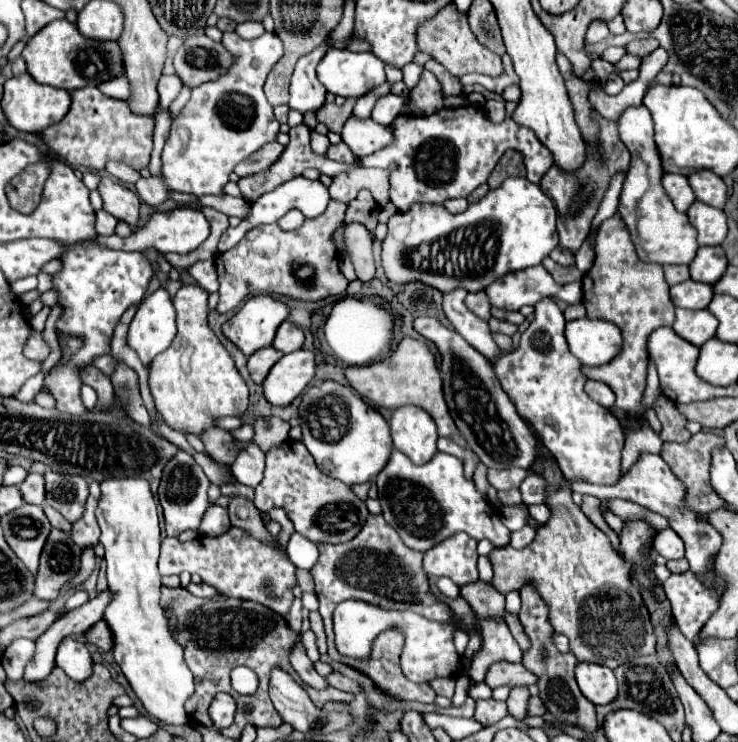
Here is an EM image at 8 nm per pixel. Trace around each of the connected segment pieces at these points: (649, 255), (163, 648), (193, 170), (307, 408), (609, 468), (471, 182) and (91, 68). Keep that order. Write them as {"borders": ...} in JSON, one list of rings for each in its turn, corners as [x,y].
{"borders":[[[[629,106],[619,116],[619,136],[631,152],[631,168],[627,172],[621,196],[619,196],[619,216],[625,222],[637,250],[637,256],[643,262],[657,264],[689,264],[697,252],[697,232],[689,224],[687,216],[677,212],[665,190],[661,188],[661,160],[653,140],[651,114],[645,106]]],[[[129,476],[123,480],[101,480],[101,498],[97,506],[97,522],[101,526],[101,544],[105,546],[109,590],[115,592],[103,620],[107,620],[115,648],[113,656],[125,674],[137,700],[151,718],[165,724],[187,724],[185,702],[193,696],[193,676],[183,660],[183,648],[167,628],[165,610],[159,606],[161,576],[157,572],[159,558],[159,520],[157,506],[147,480]]],[[[235,32],[223,34],[223,46],[235,56],[235,64],[219,78],[191,90],[189,102],[171,124],[169,138],[161,154],[161,177],[141,177],[135,184],[139,198],[156,208],[167,200],[167,188],[195,196],[223,196],[223,186],[239,162],[277,140],[279,122],[269,106],[263,84],[269,70],[283,56],[283,44],[277,34],[263,34],[255,40],[243,40]]],[[[327,380],[309,386],[299,404],[299,416],[303,444],[315,458],[317,468],[349,486],[373,480],[391,456],[393,442],[387,420],[369,404],[365,404],[361,396],[347,384]]],[[[539,300],[535,304],[535,320],[521,336],[521,346],[497,358],[495,376],[519,416],[533,426],[543,446],[553,454],[565,478],[615,484],[621,478],[623,428],[607,408],[585,394],[581,364],[569,352],[563,330],[565,318],[555,300]]],[[[479,106],[443,108],[431,116],[395,118],[395,140],[377,150],[371,156],[361,158],[363,166],[389,170],[389,194],[391,202],[399,210],[409,210],[413,202],[443,204],[447,198],[465,198],[479,184],[485,184],[505,150],[513,148],[527,160],[527,180],[539,184],[539,180],[553,166],[553,156],[545,144],[539,144],[537,136],[511,118],[501,124],[493,124]]],[[[55,20],[41,28],[23,50],[23,60],[27,64],[27,72],[39,84],[63,88],[63,90],[77,90],[83,86],[99,86],[101,82],[123,74],[121,50],[117,42],[97,42],[89,40],[79,34],[77,26],[67,20]]]]}

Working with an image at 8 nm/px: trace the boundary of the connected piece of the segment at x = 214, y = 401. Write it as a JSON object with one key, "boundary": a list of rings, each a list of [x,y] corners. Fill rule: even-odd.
{"boundary":[[[183,284],[173,296],[177,310],[177,336],[173,344],[149,364],[149,388],[155,408],[179,432],[201,434],[217,416],[241,416],[249,404],[249,390],[231,356],[207,326],[207,292],[197,284]]]}

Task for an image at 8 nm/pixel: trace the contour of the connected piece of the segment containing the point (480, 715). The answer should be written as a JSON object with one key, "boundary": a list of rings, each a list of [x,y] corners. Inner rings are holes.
{"boundary":[[[487,698],[487,700],[477,700],[475,708],[475,720],[481,722],[483,726],[493,726],[501,718],[507,716],[507,704],[503,700]]]}

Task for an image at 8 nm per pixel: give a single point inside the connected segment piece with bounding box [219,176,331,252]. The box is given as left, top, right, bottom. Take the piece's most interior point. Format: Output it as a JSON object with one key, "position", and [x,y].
{"position":[311,198]}

